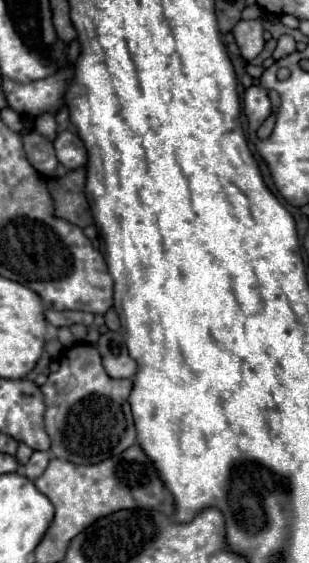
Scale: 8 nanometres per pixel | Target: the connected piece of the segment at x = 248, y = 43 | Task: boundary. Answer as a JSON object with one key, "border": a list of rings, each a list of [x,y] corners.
{"border":[[[239,21],[233,27],[233,35],[245,61],[255,59],[263,51],[265,39],[263,39],[263,25],[259,21]]]}

